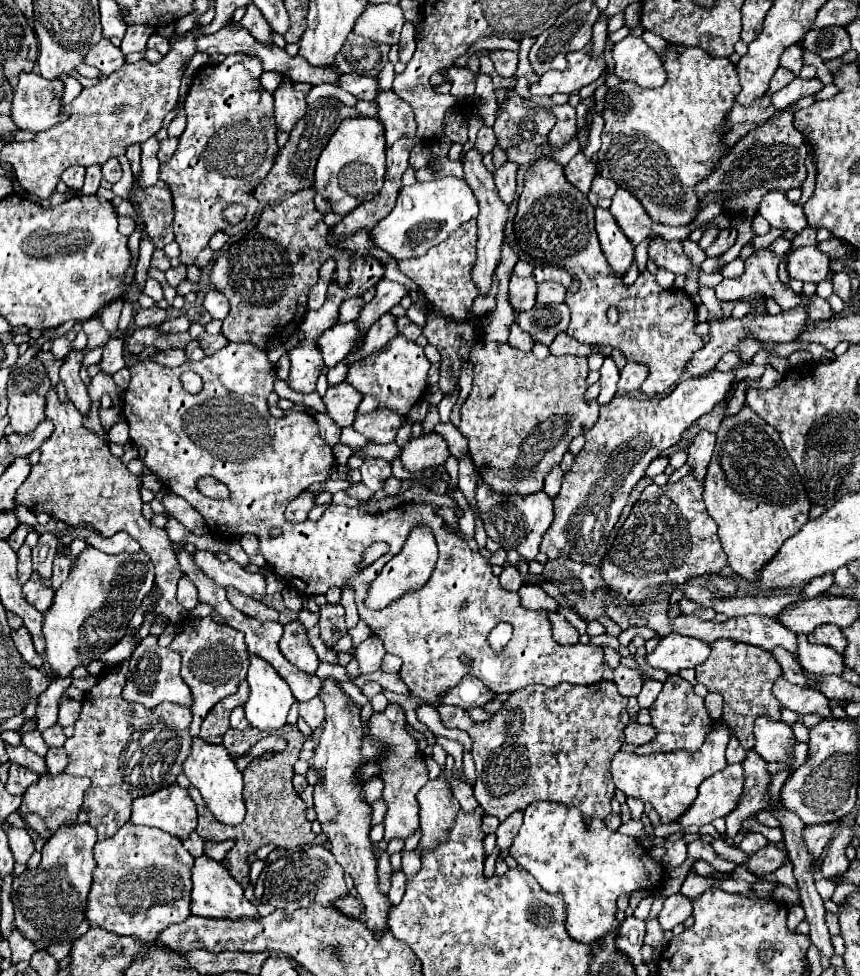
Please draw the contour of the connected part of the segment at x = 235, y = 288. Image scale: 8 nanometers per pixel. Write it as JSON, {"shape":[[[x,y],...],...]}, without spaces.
{"shape":[[[302,189],[294,191],[294,195],[286,195],[286,199],[270,207],[264,207],[258,225],[242,239],[230,239],[214,257],[210,269],[210,283],[230,301],[230,313],[222,323],[222,335],[228,341],[248,341],[262,351],[286,345],[286,341],[298,331],[302,323],[302,317],[308,309],[306,295],[310,293],[310,287],[318,281],[318,269],[322,267],[322,263],[326,259],[334,259],[341,264],[341,279],[337,280],[338,283],[346,285],[350,280],[350,255],[326,245],[326,235],[330,227],[322,221],[324,215],[316,209],[314,195],[314,189]]]}

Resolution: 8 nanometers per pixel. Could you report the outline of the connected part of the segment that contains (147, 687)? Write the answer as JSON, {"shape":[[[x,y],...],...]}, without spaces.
{"shape":[[[148,635],[134,649],[130,657],[128,681],[122,691],[122,697],[130,703],[142,703],[146,709],[154,709],[164,701],[190,707],[194,699],[190,695],[190,687],[186,687],[186,683],[180,677],[180,655],[168,647],[160,647],[156,641],[158,641],[156,635]]]}

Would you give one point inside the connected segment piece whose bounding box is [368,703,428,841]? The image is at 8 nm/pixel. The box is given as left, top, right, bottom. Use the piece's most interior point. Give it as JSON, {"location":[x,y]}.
{"location":[403,770]}

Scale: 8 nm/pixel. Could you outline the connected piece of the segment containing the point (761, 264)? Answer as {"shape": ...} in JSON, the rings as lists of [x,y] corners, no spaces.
{"shape":[[[768,249],[756,251],[746,261],[746,271],[738,279],[722,279],[718,287],[714,287],[716,297],[720,301],[736,301],[750,297],[770,297],[784,311],[796,307],[802,297],[796,295],[790,287],[780,283],[778,266],[780,257],[774,257]]]}

